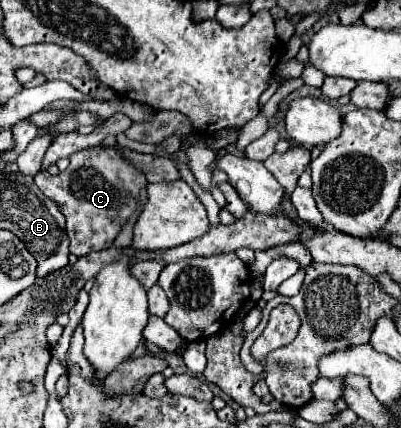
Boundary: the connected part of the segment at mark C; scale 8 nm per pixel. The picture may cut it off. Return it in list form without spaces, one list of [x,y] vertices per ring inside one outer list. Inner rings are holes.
[[[97,145],[73,153],[71,165],[55,177],[47,171],[41,171],[39,175],[35,175],[35,185],[45,197],[53,199],[59,205],[67,221],[67,235],[71,241],[69,249],[73,255],[81,257],[113,245],[123,225],[137,211],[139,193],[149,185],[149,181],[141,171],[137,171],[119,155],[117,145]]]

